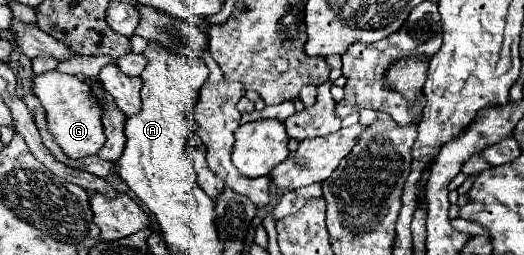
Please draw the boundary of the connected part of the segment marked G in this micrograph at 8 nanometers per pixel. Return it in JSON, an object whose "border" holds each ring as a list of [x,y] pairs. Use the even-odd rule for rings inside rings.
{"border":[[[59,70],[43,72],[33,78],[33,92],[45,108],[49,130],[67,158],[79,160],[85,156],[93,156],[103,148],[105,134],[101,124],[101,106],[85,80]]]}

